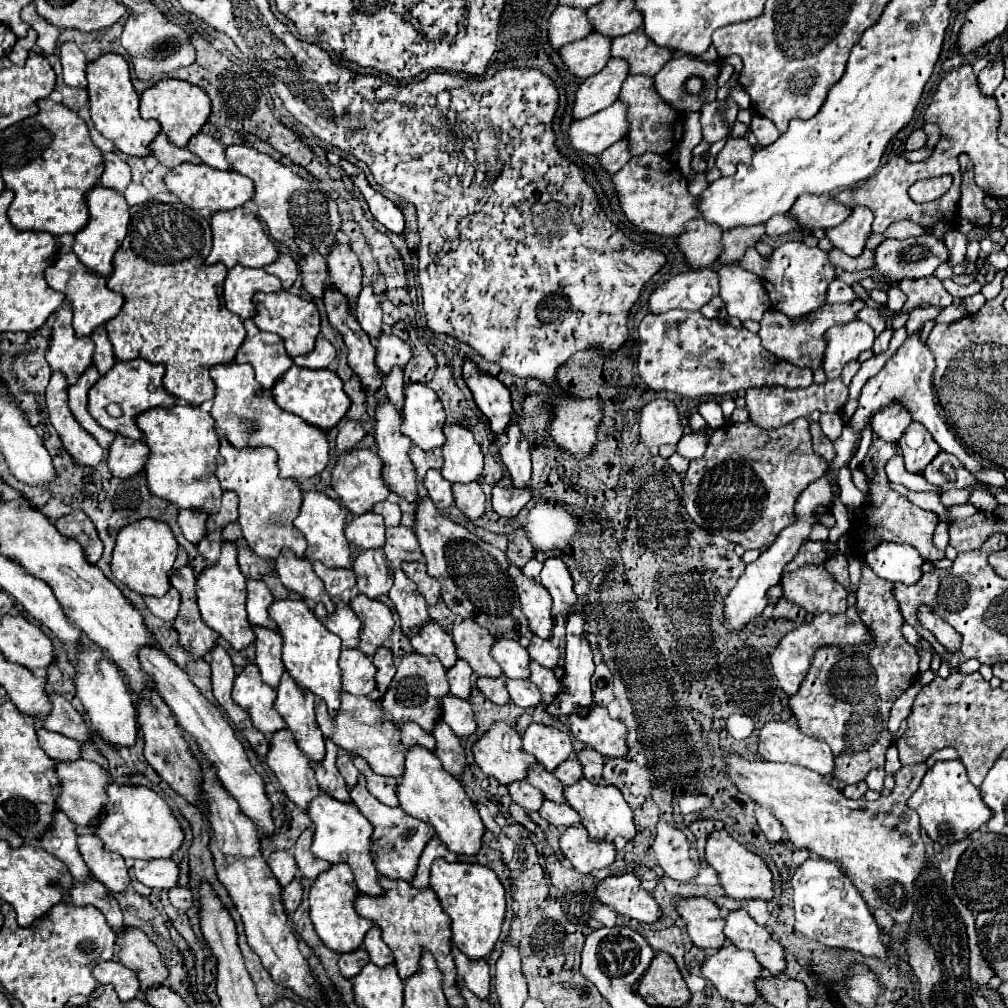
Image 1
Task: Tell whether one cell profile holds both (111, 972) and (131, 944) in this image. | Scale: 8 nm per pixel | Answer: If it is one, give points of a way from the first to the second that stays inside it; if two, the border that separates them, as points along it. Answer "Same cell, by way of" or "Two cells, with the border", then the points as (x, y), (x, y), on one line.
Two cells, with the border (120, 962), (124, 966), (127, 966), (129, 969), (132, 969), (133, 971), (137, 972), (140, 981), (141, 996)

